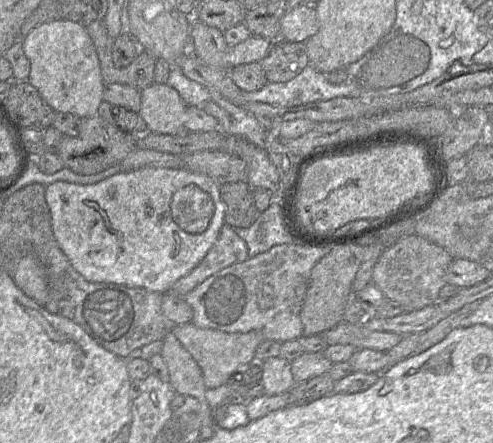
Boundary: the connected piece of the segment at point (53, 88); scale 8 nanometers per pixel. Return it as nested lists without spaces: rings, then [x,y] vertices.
[[[54,20],[33,28],[22,42],[25,56],[30,63],[27,81],[37,89],[44,102],[55,112],[71,113],[79,119],[92,117],[102,102],[103,79],[93,42],[86,26],[70,20]]]

